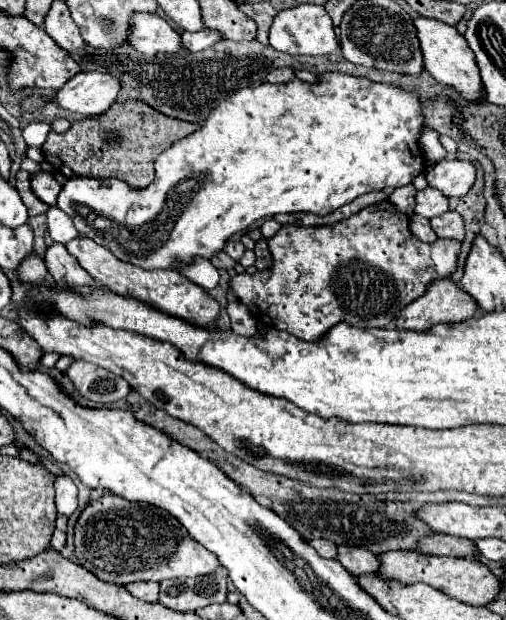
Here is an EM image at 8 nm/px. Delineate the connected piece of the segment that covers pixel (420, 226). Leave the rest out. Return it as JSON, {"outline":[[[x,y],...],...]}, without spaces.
{"outline":[[[414,215],[414,217],[410,219],[410,231],[412,231],[412,235],[414,235],[416,239],[420,239],[420,241],[424,241],[424,243],[432,243],[432,241],[438,239],[438,237],[434,235],[434,231],[430,231],[428,219],[424,219],[424,217],[420,217],[420,215]]]}

